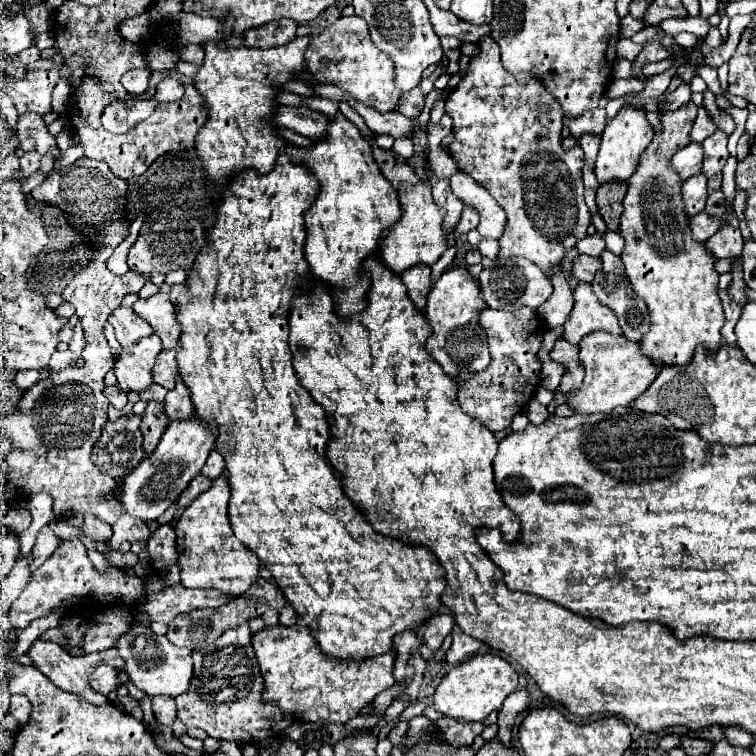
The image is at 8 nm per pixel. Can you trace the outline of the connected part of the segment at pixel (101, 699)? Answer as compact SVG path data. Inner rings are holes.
M35 640L35 642L31 644L31 648L27 650L27 654L31 656L33 666L35 666L39 672L43 672L57 688L61 688L61 690L65 690L65 692L79 694L79 696L83 696L85 700L89 700L91 704L95 704L95 706L103 706L103 704L107 704L109 700L107 700L105 696L93 692L93 688L89 688L89 682L87 682L89 674L91 674L99 664L109 664L109 666L119 668L119 670L123 668L123 662L121 662L121 658L117 656L117 650L115 650L115 648L109 648L109 650L103 650L103 652L91 652L91 654L83 652L81 656L73 656L73 654L69 654L67 650L63 650L63 648L61 648L59 644L55 644L55 642Z

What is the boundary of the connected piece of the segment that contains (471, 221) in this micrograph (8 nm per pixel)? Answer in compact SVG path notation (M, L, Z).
M465 206L465 208L463 208L463 214L461 214L461 220L459 220L459 224L457 224L457 232L467 234L469 230L473 230L473 228L477 226L477 220L479 220L477 210L471 208L471 206Z

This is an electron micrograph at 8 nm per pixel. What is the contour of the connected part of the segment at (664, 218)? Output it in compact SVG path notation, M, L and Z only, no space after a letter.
M687 102L679 110L661 114L663 132L655 136L639 158L635 174L629 178L629 190L623 200L621 234L625 248L621 260L633 292L645 300L651 316L651 328L641 338L641 354L659 366L685 368L693 360L695 348L703 346L715 354L721 346L721 326L725 322L721 300L717 296L719 274L713 268L713 254L703 244L657 244L657 242L697 242L693 240L687 216L681 208L681 178L669 168L669 156L689 144L689 130L697 114L697 104Z

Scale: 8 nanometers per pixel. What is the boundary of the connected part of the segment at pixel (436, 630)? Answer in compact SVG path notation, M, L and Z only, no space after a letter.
M445 610L445 612L433 616L433 620L421 630L421 634L423 634L425 642L427 642L433 650L439 650L441 644L443 644L443 640L445 640L445 636L451 634L453 626L455 626L453 612L451 612L451 610Z

